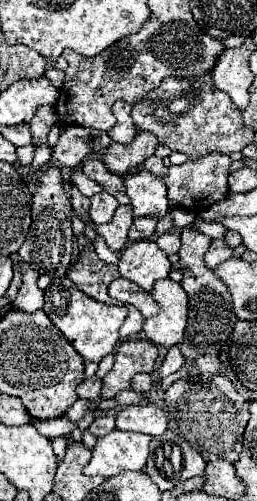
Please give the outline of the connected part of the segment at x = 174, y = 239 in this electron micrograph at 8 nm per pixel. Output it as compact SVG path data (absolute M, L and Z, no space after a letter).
M169 231L169 233L161 235L161 237L157 239L157 245L159 245L159 249L163 249L167 255L177 253L177 251L179 251L179 247L181 247L179 233L177 233L177 231Z

